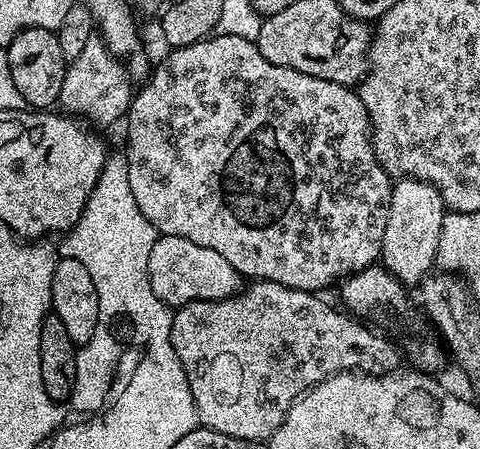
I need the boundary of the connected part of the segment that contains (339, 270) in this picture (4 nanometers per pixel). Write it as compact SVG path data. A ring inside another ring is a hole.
M211 35L204 41L197 41L179 49L171 48L169 52L170 54L159 65L155 64L153 66L152 72L145 80L144 84L146 86L139 93L137 90L131 96L130 112L124 118L124 126L126 125L126 150L124 150L124 156L128 163L128 185L132 187L132 195L136 199L136 207L140 207L144 219L148 219L148 223L152 223L152 227L158 230L159 234L168 237L192 239L192 243L200 243L200 247L212 247L212 251L217 251L219 255L224 255L224 259L228 259L228 263L232 263L232 267L243 278L280 283L284 287L292 287L293 289L308 291L309 293L318 293L319 291L323 291L322 289L328 288L329 285L335 284L334 286L337 286L343 279L375 264L382 255L384 227L388 227L392 178L390 174L384 171L384 167L376 159L374 143L371 141L369 134L371 128L368 111L364 107L364 103L359 99L357 92L348 85L332 83L328 79L316 79L316 75L304 75L304 71L292 71L292 67L280 67L276 63L268 63L268 59L264 59L264 55L260 55L255 42L240 38L237 35Z

